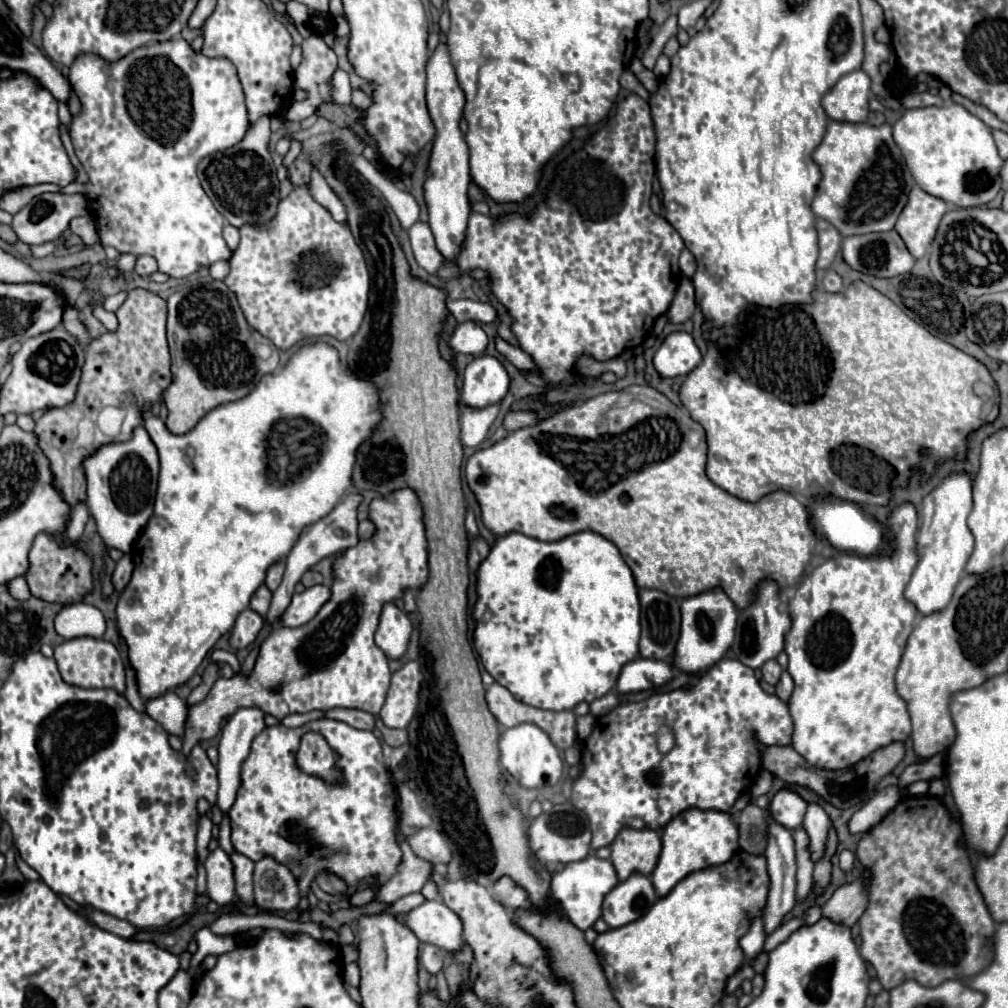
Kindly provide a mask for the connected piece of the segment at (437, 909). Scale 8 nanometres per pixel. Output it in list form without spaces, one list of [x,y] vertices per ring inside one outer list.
[[[424,901],[406,915],[406,927],[422,941],[446,951],[462,947],[462,923],[442,901]]]

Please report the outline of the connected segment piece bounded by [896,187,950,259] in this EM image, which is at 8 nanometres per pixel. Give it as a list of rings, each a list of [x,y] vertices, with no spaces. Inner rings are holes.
[[[920,187],[912,189],[908,203],[896,221],[896,231],[906,243],[914,259],[922,259],[926,249],[936,237],[942,217],[948,213],[948,205],[942,199],[936,199],[922,191]]]

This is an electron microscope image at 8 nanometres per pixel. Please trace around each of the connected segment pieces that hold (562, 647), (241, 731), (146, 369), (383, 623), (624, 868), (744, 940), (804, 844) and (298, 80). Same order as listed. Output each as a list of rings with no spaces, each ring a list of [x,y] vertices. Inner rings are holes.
[[[518,531],[496,537],[494,545],[490,547],[490,553],[486,555],[486,559],[480,563],[480,567],[476,571],[476,595],[478,595],[478,599],[472,609],[472,619],[476,621],[476,627],[472,633],[472,647],[478,655],[478,661],[494,677],[494,681],[500,683],[502,687],[506,687],[514,695],[514,699],[520,703],[526,703],[526,705],[532,705],[538,709],[546,709],[546,711],[566,711],[566,709],[572,711],[578,703],[592,703],[594,699],[600,699],[608,691],[612,691],[620,669],[638,657],[638,639],[640,639],[638,587],[634,583],[632,571],[628,569],[628,565],[624,563],[622,555],[618,551],[618,547],[598,533],[580,531],[576,535],[564,537],[554,543],[538,541],[532,537],[526,537],[524,533],[518,533]]]
[[[248,707],[248,709],[238,709],[230,719],[228,723],[224,725],[222,729],[222,739],[218,743],[218,751],[220,751],[220,757],[218,757],[218,807],[222,813],[228,813],[230,807],[234,805],[236,801],[236,793],[238,793],[238,787],[240,787],[240,769],[242,769],[242,763],[246,761],[246,757],[250,755],[250,743],[252,739],[264,729],[264,713],[256,707]]]
[[[132,289],[126,301],[120,305],[118,313],[118,331],[106,333],[94,339],[86,351],[84,375],[76,399],[68,407],[48,409],[34,427],[38,437],[38,447],[50,463],[56,491],[64,501],[74,509],[78,503],[86,501],[86,473],[84,461],[94,455],[102,445],[120,443],[132,437],[132,429],[142,425],[142,407],[150,407],[160,399],[164,387],[172,381],[170,373],[170,353],[166,343],[166,301],[158,295]],[[130,393],[136,397],[136,405],[130,401]],[[114,405],[126,409],[126,419],[122,423],[122,433],[108,437],[100,431],[96,419],[102,407]]]
[[[386,603],[380,615],[380,625],[376,631],[376,645],[384,651],[388,659],[400,659],[412,635],[412,623],[408,615],[394,603]]]
[[[630,829],[618,833],[610,845],[610,861],[620,881],[626,881],[634,873],[650,875],[660,855],[660,835],[652,829]]]
[[[752,917],[746,935],[742,935],[738,943],[740,943],[744,955],[746,955],[748,959],[754,959],[754,957],[762,951],[762,947],[764,947],[764,939],[766,939],[764,919],[762,919],[762,917]]]
[[[796,829],[792,831],[794,841],[796,841],[796,861],[798,861],[798,887],[796,887],[796,897],[804,899],[812,887],[812,861],[808,855],[808,835],[804,833],[804,829]]]
[[[310,35],[302,43],[304,57],[294,71],[294,85],[308,91],[308,99],[302,103],[290,103],[284,111],[288,121],[302,121],[314,113],[322,101],[330,101],[330,67],[336,67],[334,51],[322,41],[320,35]]]

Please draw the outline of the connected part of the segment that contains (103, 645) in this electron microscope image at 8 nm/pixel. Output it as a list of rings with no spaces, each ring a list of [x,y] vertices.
[[[78,637],[78,639],[62,641],[58,647],[54,647],[54,659],[58,663],[58,671],[62,679],[70,685],[84,689],[114,689],[120,695],[124,695],[126,691],[126,669],[122,657],[118,649],[104,639]]]

